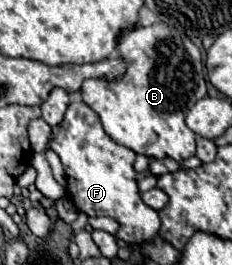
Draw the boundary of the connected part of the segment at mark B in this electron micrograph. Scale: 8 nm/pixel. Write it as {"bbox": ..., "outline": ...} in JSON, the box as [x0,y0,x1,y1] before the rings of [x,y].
{"bbox":[81,24,207,162],"outline":[[[155,24],[149,28],[135,26],[133,30],[127,30],[119,38],[119,50],[123,60],[129,64],[125,76],[119,82],[103,82],[93,78],[85,80],[81,88],[83,102],[89,104],[99,114],[105,132],[117,144],[127,146],[137,154],[143,154],[155,160],[173,158],[177,162],[195,156],[195,132],[187,128],[185,114],[189,112],[189,108],[195,106],[199,98],[207,94],[199,48],[183,32],[173,30],[167,24]]]}

